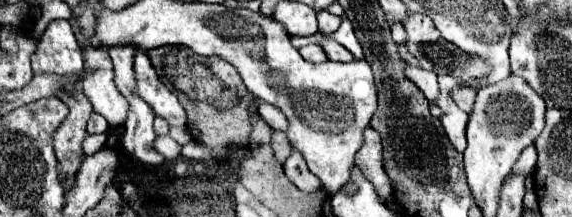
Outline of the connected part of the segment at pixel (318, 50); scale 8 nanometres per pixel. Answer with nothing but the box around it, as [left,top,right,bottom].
[299,43,327,63]

